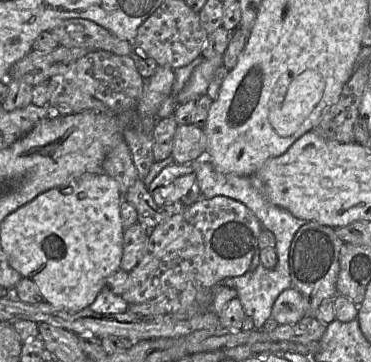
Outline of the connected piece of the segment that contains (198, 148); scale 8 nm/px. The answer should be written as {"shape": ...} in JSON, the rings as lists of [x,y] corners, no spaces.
{"shape":[[[179,125],[174,137],[174,164],[183,165],[197,159],[207,149],[207,137],[202,126]]]}

